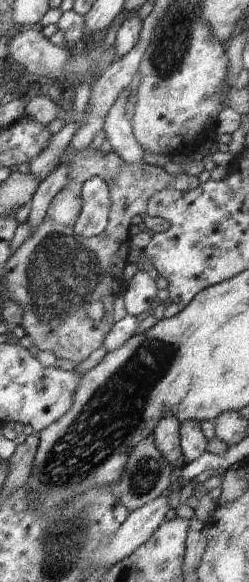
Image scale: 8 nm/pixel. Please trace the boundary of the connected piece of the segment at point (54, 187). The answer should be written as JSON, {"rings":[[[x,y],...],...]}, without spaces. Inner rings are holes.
{"rings":[[[61,163],[38,184],[34,196],[31,196],[30,215],[27,219],[30,234],[34,234],[38,230],[38,226],[42,224],[48,212],[52,198],[62,192],[66,184],[68,184],[68,166]]]}

